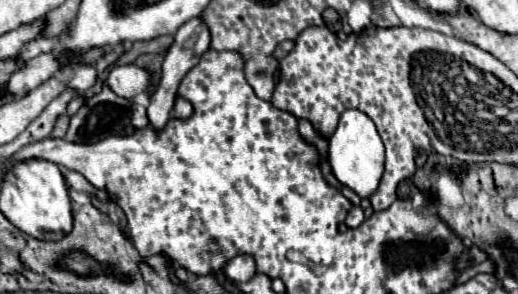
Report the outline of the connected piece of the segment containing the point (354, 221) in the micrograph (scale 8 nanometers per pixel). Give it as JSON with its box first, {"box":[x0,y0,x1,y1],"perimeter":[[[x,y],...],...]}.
{"box":[346,205,364,227],"perimeter":[[[352,205],[352,209],[348,211],[348,217],[346,217],[346,225],[348,227],[358,227],[362,221],[364,221],[362,207],[360,205]]]}

